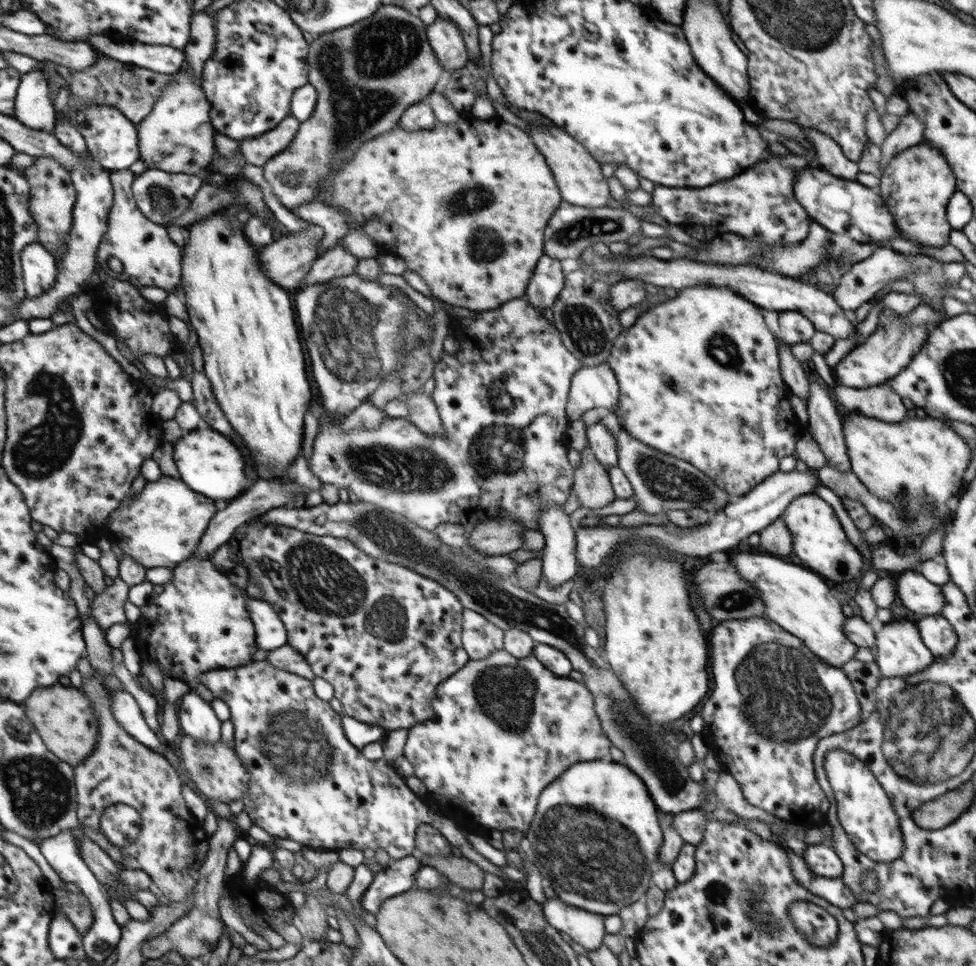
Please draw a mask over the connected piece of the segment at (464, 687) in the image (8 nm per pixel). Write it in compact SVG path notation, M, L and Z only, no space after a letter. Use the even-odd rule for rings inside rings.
M502 649L485 659L469 660L460 670L442 681L435 690L431 707L433 716L408 729L403 749L418 777L435 800L445 800L452 808L463 810L459 822L481 824L488 830L527 832L536 815L540 793L568 766L596 758L609 759L612 744L604 738L600 720L596 718L594 695L581 681L556 676L536 657L516 658ZM488 720L494 720L502 732L498 742L512 754L488 754Z

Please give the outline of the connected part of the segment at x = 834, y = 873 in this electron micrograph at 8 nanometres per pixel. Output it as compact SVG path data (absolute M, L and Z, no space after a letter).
M829 843L806 846L802 858L817 876L834 879L841 878L844 873L843 862Z

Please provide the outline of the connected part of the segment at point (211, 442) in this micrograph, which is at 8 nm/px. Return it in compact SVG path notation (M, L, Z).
M211 427L184 432L183 437L173 445L173 457L180 479L192 490L213 498L220 506L235 500L236 496L244 492L244 454L236 448L236 443Z

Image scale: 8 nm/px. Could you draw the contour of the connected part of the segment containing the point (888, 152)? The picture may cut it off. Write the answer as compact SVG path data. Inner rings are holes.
M912 113L904 115L898 126L887 135L881 145L881 166L885 167L889 160L908 147L920 145L924 138L924 125L919 118Z

